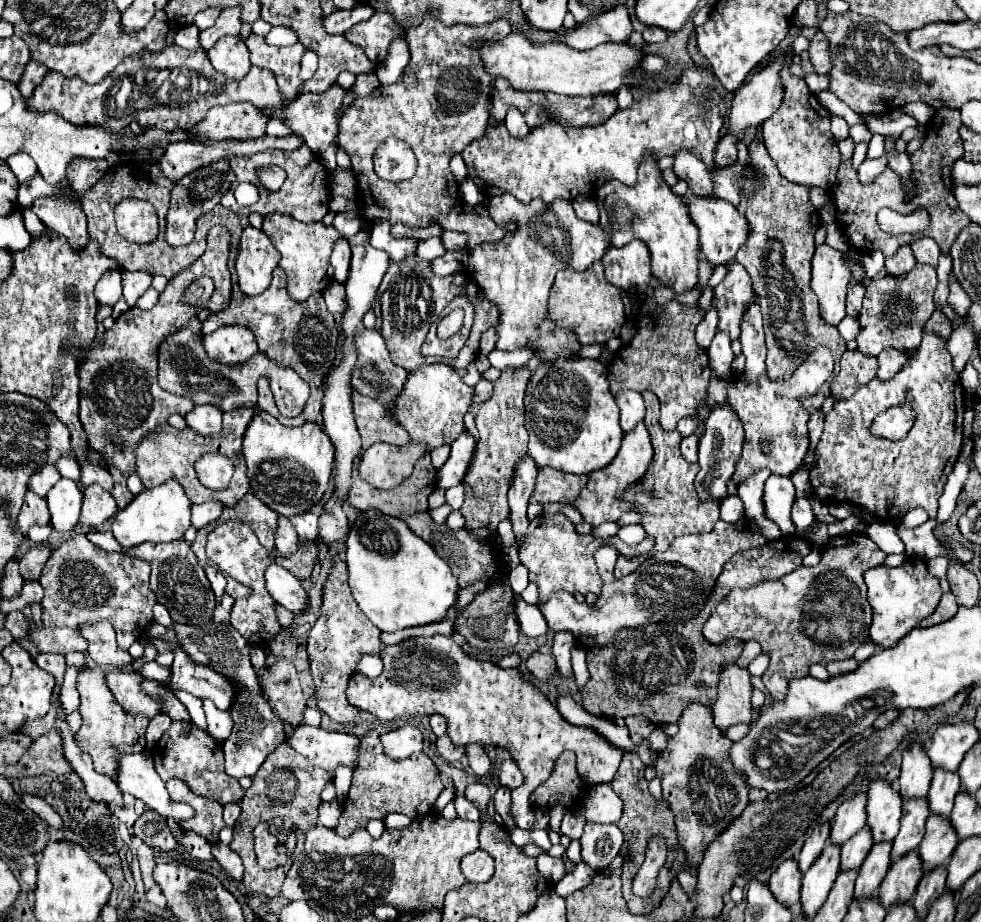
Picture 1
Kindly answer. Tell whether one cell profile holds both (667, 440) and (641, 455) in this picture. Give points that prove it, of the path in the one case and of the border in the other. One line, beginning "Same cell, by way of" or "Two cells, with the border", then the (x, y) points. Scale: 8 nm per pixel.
Two cells, with the border (635, 511), (634, 504), (624, 501), (622, 496), (628, 487), (635, 485), (643, 478), (654, 456), (651, 437), (643, 421)

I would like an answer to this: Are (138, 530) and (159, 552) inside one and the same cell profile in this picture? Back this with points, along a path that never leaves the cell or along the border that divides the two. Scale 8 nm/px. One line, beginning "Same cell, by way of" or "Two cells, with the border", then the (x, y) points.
Two cells, with the border (107, 526), (111, 530), (111, 534), (116, 538), (116, 541), (126, 549), (131, 549), (147, 542), (172, 542), (183, 538)

